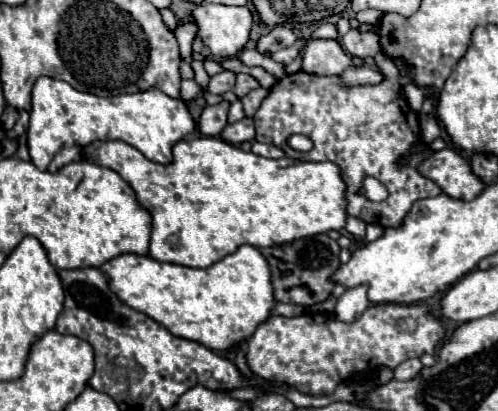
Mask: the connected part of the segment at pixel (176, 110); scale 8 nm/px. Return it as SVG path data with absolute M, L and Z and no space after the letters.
M41 76L33 86L31 104L27 144L31 162L43 172L57 172L71 162L81 162L83 148L95 140L123 140L149 160L167 166L173 160L173 146L195 130L195 120L185 102L169 98L155 88L137 94L99 98L77 92L67 82Z

